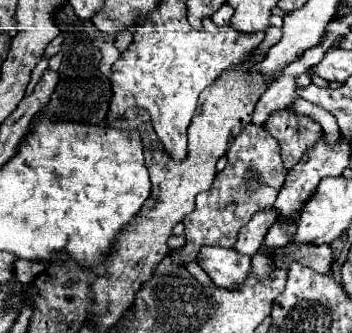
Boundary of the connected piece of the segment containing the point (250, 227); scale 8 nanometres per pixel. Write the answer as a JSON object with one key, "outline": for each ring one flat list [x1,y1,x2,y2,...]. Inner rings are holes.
{"outline":[[275,209,255,213,253,219,251,219,251,223,247,223,245,227,241,227,235,251,241,253,241,255,255,255,255,251,259,249,265,233,271,227,271,223,275,221,275,217,277,217]]}

